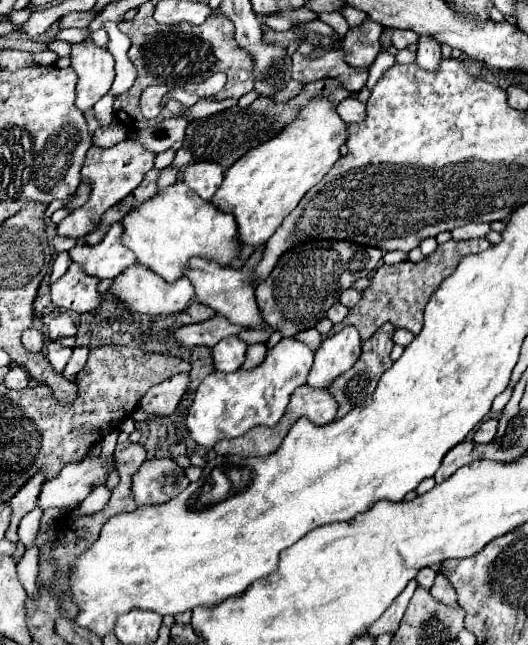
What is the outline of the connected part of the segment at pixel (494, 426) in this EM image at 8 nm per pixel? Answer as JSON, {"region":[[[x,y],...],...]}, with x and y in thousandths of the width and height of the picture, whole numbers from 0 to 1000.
{"region":[[[924,650],[924,653],[917,653],[917,656],[902,665],[898,684],[902,684],[902,687],[928,687],[928,684],[936,681],[939,668],[943,668],[943,653],[939,653],[939,650]]]}

